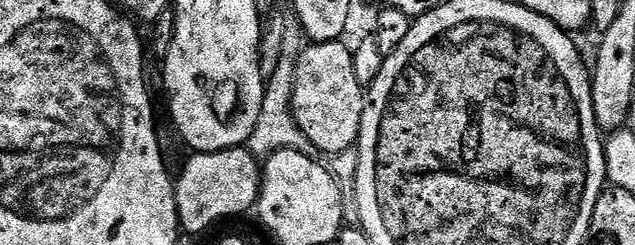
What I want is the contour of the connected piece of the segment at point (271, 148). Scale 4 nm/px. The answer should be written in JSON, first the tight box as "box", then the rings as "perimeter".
{"box":[247,19,360,226],"perimeter":[[[289,19],[284,22],[282,51],[279,55],[279,65],[275,75],[265,82],[265,94],[263,95],[263,107],[259,107],[259,119],[255,123],[255,131],[251,131],[247,142],[247,148],[254,157],[264,159],[277,153],[280,149],[294,149],[299,155],[307,155],[307,159],[317,161],[339,183],[339,191],[343,195],[343,222],[346,226],[360,226],[359,203],[357,202],[357,172],[359,171],[359,155],[356,148],[338,153],[324,153],[303,135],[299,123],[293,114],[293,80],[295,79],[295,67],[303,48],[303,34],[301,26],[296,20]]]}

